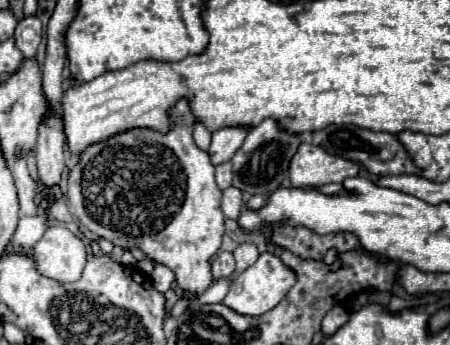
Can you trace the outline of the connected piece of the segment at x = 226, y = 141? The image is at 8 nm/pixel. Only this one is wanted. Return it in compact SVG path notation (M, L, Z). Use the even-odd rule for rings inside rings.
M227 126L227 128L215 130L213 132L213 142L209 146L211 162L217 166L221 162L231 160L233 154L237 152L237 148L241 148L249 130L251 128L245 128L245 126Z

